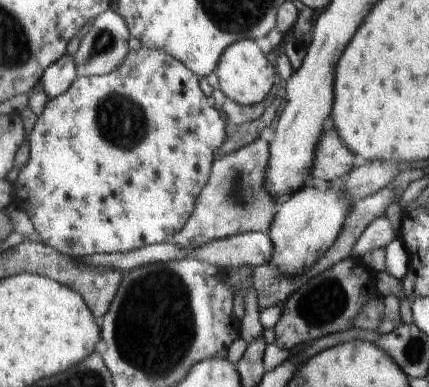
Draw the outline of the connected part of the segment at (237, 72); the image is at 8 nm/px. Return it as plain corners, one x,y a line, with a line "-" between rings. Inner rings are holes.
242,39
228,46
220,56
215,72
220,89
225,96
244,106
252,106
264,101
270,94
276,78
274,67
252,39

